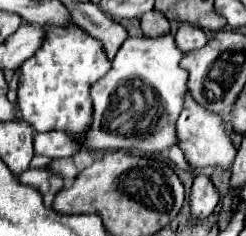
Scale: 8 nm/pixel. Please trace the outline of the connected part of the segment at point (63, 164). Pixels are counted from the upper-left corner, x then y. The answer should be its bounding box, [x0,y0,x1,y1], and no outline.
[47,158,77,182]

